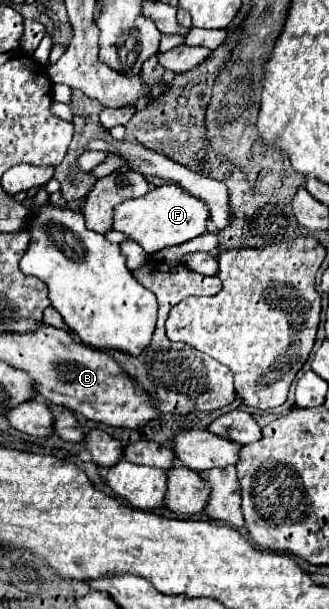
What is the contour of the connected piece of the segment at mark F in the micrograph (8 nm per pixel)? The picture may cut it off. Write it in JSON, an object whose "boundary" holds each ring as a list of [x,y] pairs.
{"boundary":[[[168,183],[168,185],[152,189],[144,197],[116,205],[114,229],[122,231],[124,235],[128,235],[136,243],[140,243],[144,247],[144,251],[148,255],[152,255],[152,253],[162,251],[164,247],[180,245],[180,243],[186,243],[194,237],[208,233],[208,219],[210,219],[210,211],[202,199],[186,193],[178,185]]]}

